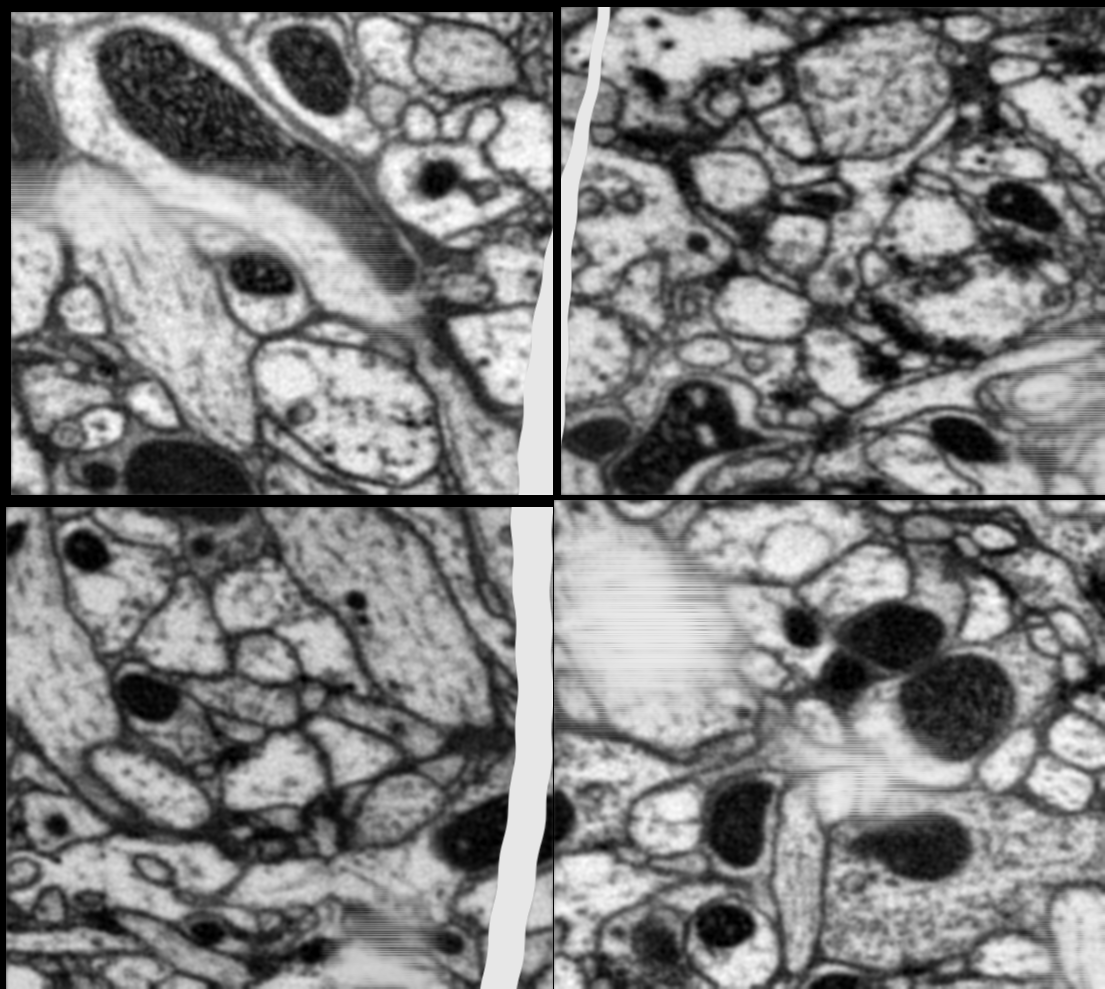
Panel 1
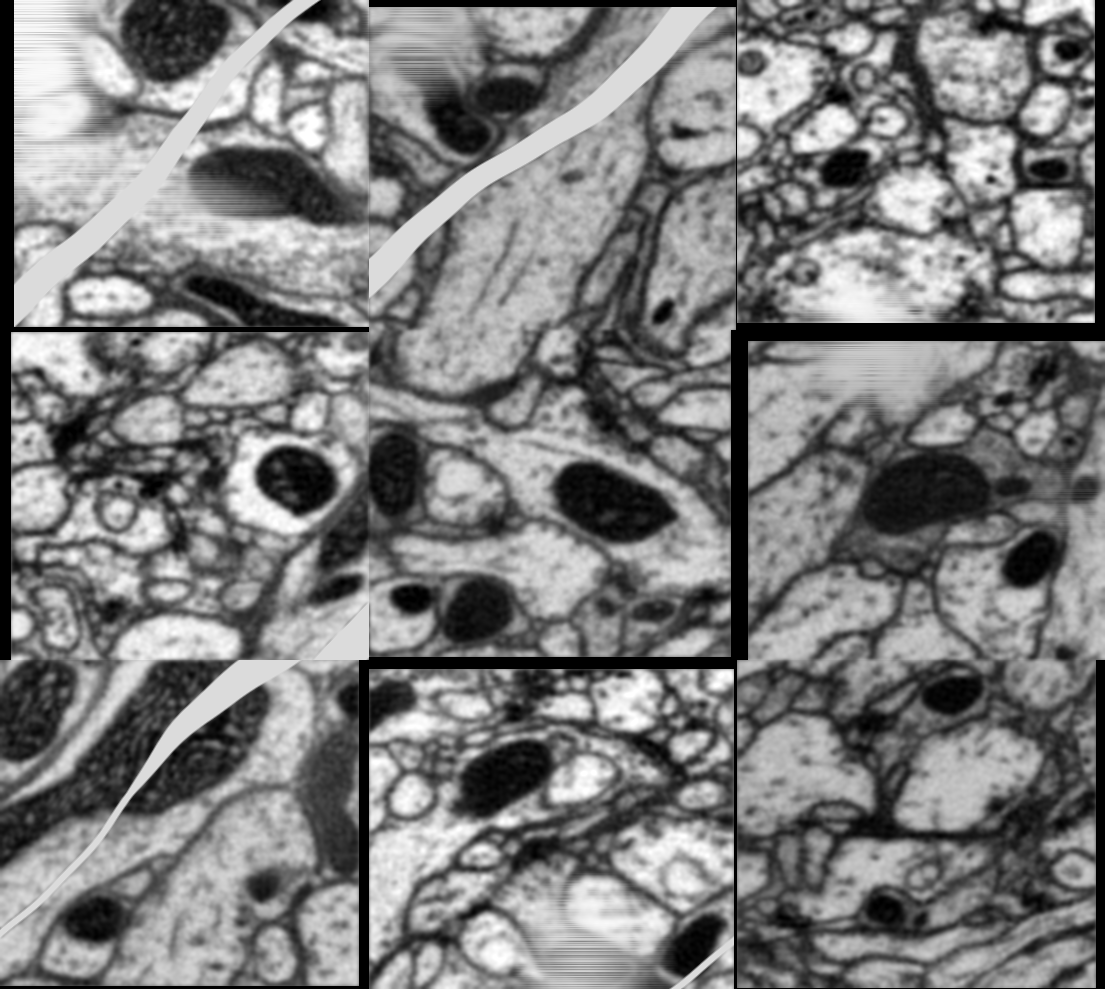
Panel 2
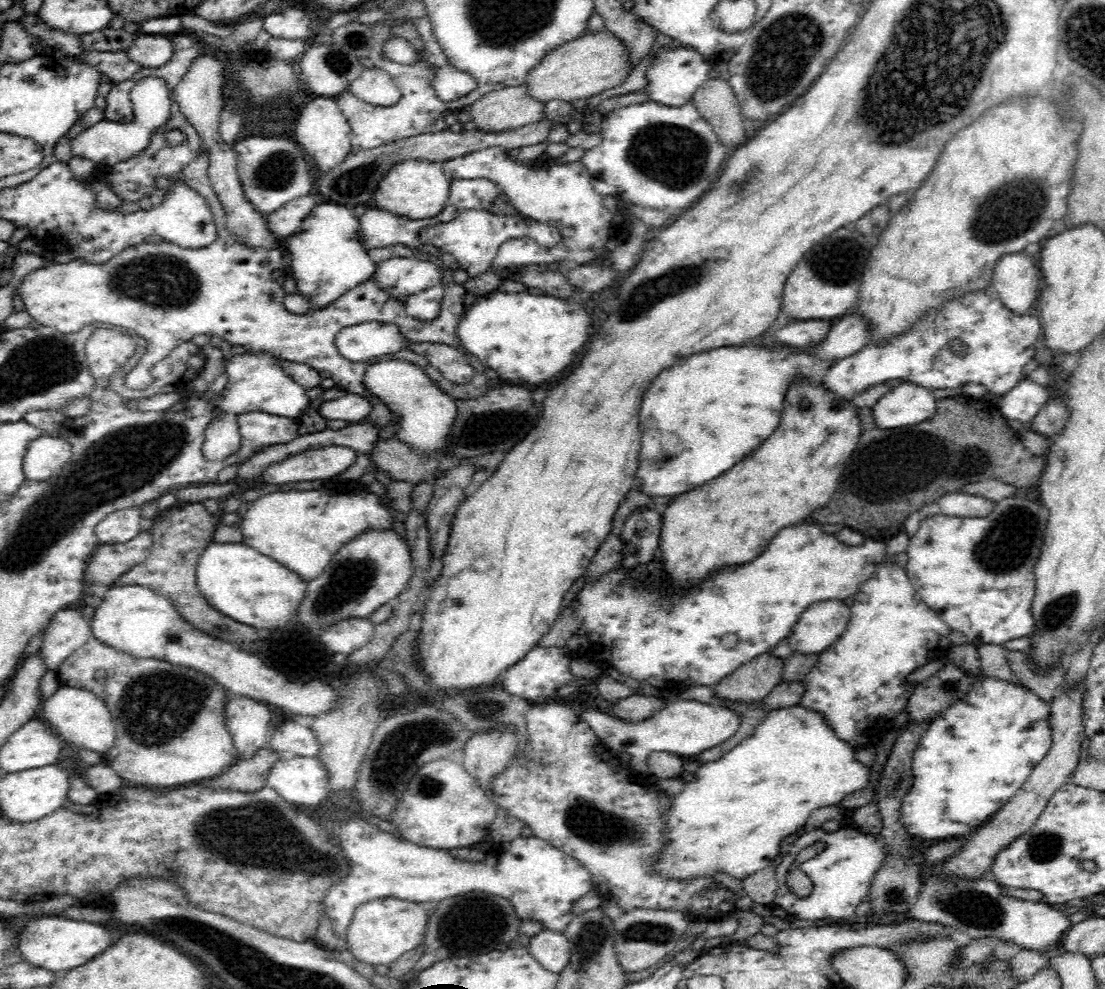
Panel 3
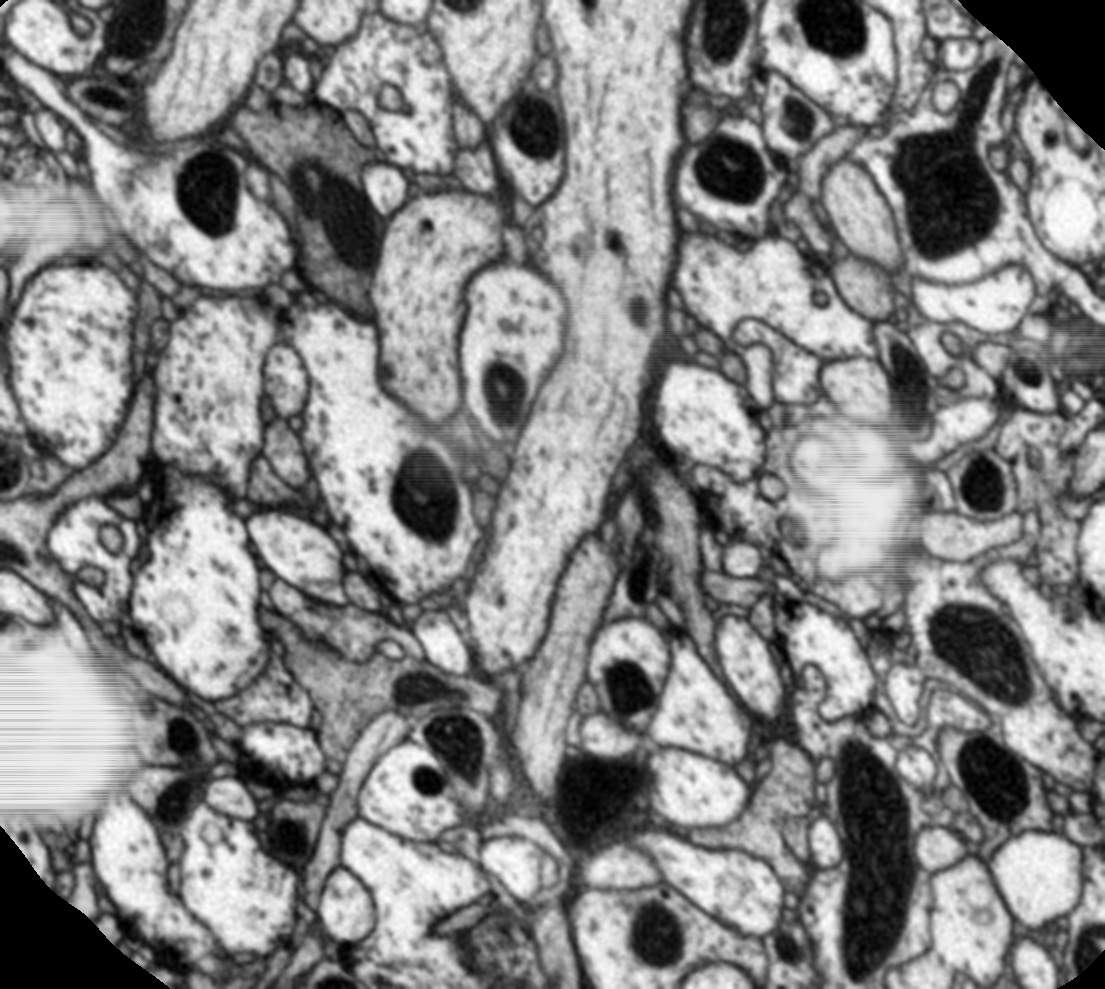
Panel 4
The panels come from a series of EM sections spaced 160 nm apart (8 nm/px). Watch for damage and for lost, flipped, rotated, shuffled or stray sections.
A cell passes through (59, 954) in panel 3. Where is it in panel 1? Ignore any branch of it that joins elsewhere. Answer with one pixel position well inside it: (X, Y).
(1005, 955)

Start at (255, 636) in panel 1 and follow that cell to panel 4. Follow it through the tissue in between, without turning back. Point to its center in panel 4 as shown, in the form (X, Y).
(285, 379)

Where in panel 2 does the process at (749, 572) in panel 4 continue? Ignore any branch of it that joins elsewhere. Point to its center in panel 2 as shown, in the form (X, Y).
(683, 748)

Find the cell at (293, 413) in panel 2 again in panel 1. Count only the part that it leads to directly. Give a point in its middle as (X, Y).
(421, 127)

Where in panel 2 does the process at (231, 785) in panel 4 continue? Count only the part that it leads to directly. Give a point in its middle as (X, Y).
(561, 644)

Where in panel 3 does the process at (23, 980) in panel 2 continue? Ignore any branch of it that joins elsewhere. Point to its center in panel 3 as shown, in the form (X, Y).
(799, 334)

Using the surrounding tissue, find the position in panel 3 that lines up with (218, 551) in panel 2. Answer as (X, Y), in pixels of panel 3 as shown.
(588, 233)

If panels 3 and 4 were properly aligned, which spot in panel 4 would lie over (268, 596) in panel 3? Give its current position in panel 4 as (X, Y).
(668, 773)

